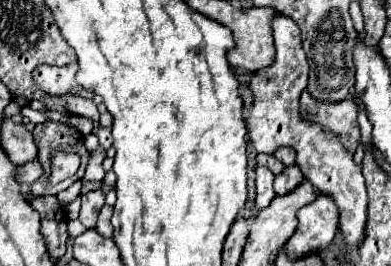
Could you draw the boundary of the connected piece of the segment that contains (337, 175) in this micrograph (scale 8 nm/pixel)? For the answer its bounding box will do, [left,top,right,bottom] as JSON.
[245,16,367,248]

